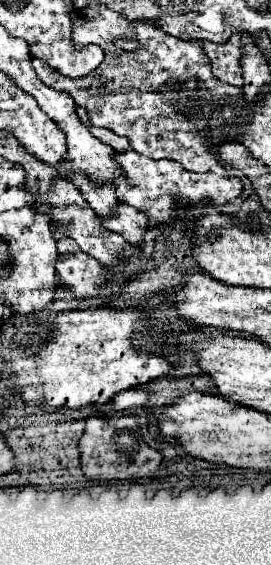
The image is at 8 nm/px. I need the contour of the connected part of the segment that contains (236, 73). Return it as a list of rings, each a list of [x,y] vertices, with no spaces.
[[[236,32],[232,34],[232,38],[226,44],[212,44],[212,42],[204,42],[204,50],[212,60],[212,72],[220,82],[232,84],[242,88],[244,80],[242,80],[242,68],[240,68],[240,38],[242,34]]]

